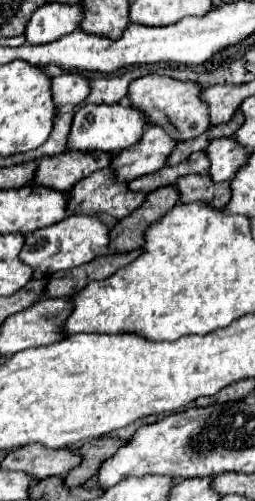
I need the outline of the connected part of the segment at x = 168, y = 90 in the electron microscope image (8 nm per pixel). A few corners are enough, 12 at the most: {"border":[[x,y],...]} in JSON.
{"border":[[148,74],[130,108],[176,142],[210,128],[200,86]]}

